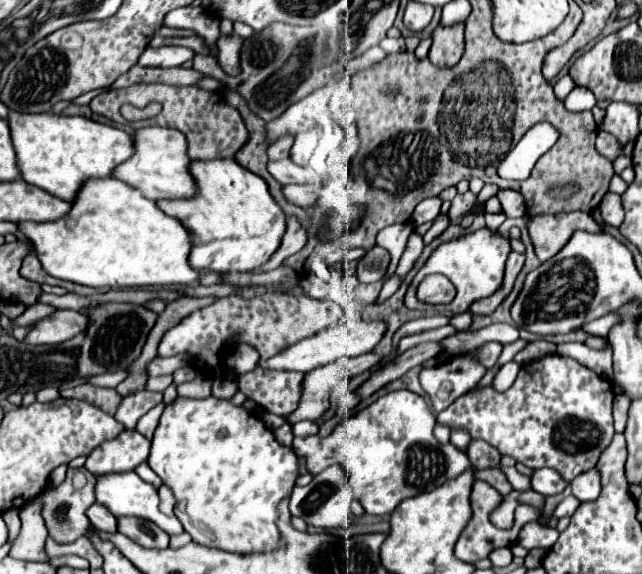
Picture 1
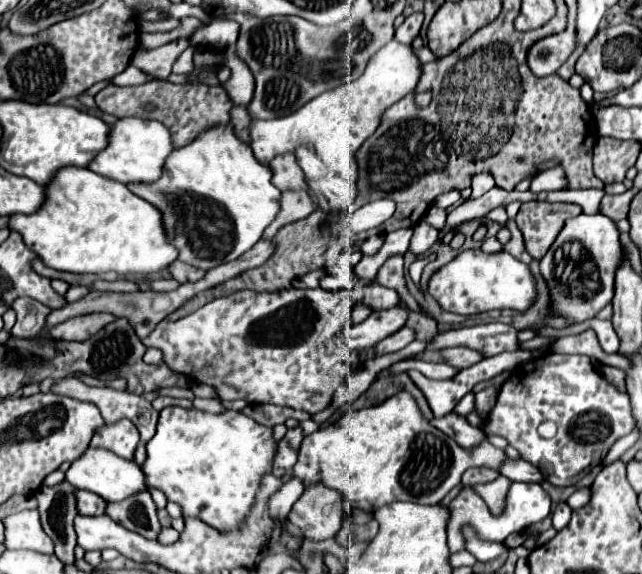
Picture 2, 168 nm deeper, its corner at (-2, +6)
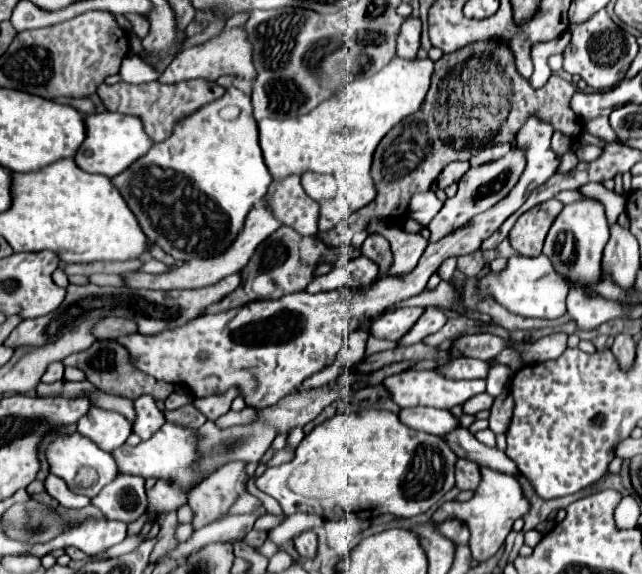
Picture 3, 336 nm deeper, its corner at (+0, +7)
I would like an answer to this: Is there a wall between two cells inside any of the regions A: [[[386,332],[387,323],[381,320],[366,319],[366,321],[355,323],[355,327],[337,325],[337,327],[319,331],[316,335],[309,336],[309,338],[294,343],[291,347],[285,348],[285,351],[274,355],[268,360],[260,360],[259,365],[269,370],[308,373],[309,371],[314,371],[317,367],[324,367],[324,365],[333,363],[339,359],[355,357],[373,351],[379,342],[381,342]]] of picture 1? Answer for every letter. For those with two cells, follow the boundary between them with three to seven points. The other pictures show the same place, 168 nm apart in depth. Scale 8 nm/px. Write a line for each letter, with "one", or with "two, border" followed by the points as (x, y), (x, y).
A: one

